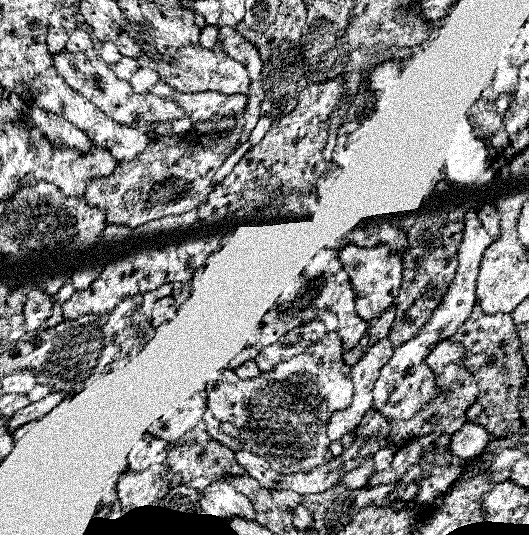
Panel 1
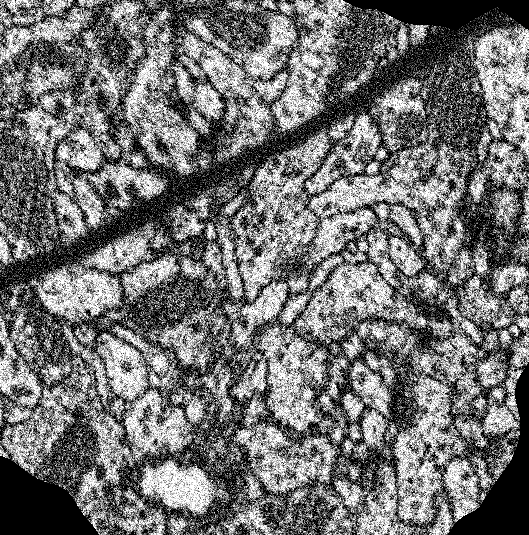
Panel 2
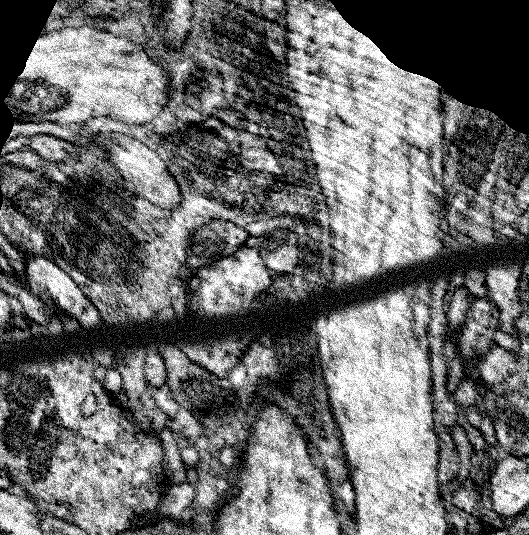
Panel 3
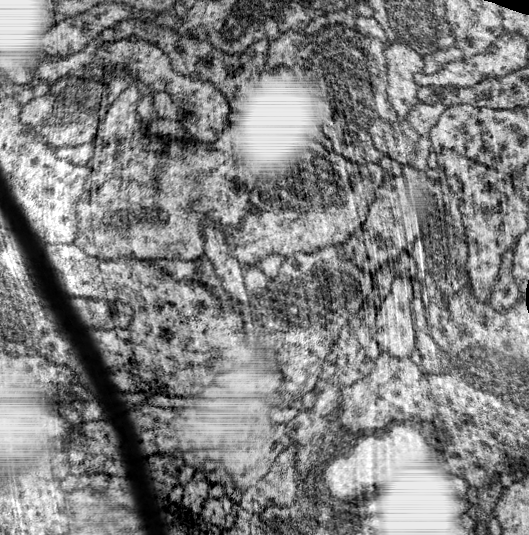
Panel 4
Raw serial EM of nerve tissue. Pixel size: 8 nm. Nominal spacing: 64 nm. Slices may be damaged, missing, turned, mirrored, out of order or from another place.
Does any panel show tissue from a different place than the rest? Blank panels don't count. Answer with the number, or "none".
3

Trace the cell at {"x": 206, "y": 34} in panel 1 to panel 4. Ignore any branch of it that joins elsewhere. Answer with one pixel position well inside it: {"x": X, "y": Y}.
{"x": 195, "y": 458}

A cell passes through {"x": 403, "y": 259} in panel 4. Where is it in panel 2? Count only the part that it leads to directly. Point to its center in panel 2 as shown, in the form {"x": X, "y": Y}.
{"x": 84, "y": 333}

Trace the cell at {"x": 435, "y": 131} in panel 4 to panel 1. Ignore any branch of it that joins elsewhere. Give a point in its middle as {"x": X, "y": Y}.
{"x": 403, "y": 388}

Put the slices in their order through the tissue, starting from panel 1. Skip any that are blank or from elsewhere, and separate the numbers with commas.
1, 2, 4

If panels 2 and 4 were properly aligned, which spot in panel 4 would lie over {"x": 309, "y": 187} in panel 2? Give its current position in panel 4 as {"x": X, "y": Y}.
{"x": 119, "y": 315}

